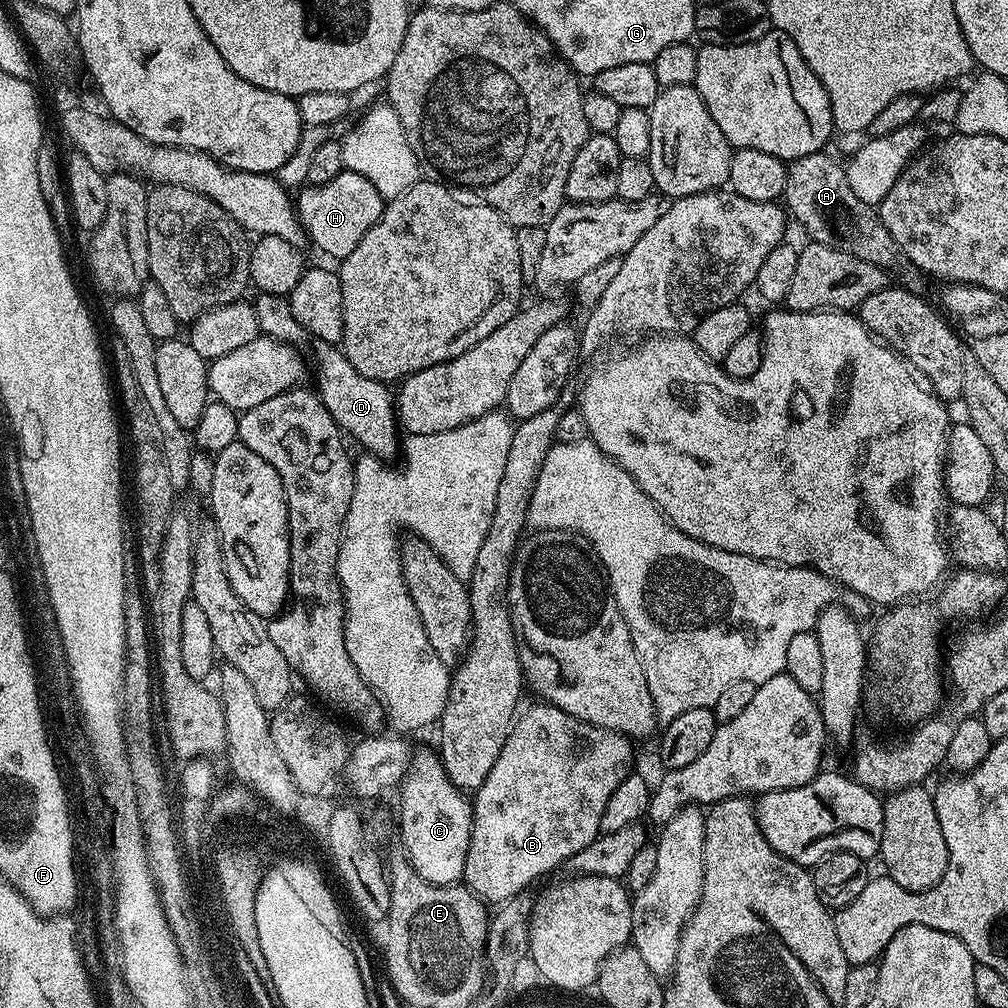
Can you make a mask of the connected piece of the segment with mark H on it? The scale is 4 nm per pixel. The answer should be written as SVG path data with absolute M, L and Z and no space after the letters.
M342 171L338 178L330 178L325 184L313 184L305 187L300 201L295 201L294 207L300 217L300 224L308 235L311 247L321 248L328 256L343 258L362 242L366 230L378 222L384 213L386 203L383 196L374 188L374 182L362 178L357 172Z

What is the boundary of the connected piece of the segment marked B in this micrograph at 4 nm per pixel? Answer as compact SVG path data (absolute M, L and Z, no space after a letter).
M547 702L539 703L534 705L525 716L523 713L513 723L512 733L508 735L506 746L502 746L502 754L498 754L498 762L494 762L490 774L486 774L486 782L482 782L482 786L476 789L472 800L472 833L470 834L470 850L466 850L463 883L488 906L505 904L507 900L514 898L519 892L531 889L531 884L539 876L554 871L559 864L560 867L567 865L569 858L578 854L578 850L582 850L591 840L595 840L597 836L601 835L602 810L606 810L606 802L610 802L610 794L614 794L614 790L618 790L618 782L622 782L633 771L632 747L634 744L629 737L622 735L621 732L595 728L592 724L587 724L570 714L566 714L560 708L553 708Z

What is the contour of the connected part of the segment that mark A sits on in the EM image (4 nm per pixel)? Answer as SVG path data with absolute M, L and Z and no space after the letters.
M821 150L806 154L788 164L782 204L791 219L795 223L797 220L809 232L813 241L834 250L845 251L865 262L874 262L874 266L885 270L903 265L904 254L894 238L890 238L890 230L886 230L877 209L858 200L847 182L845 165L831 160L826 153Z

